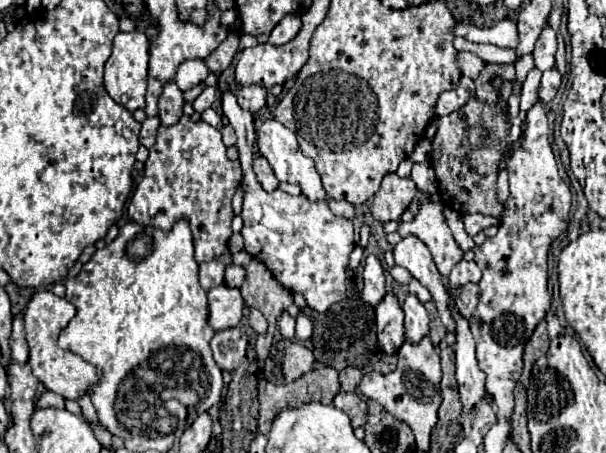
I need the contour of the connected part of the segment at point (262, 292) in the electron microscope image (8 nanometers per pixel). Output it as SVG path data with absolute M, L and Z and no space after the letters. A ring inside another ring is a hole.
M252 258L252 262L246 266L246 280L240 286L242 298L248 308L256 308L264 314L268 320L268 332L258 336L256 340L256 354L258 354L258 366L264 366L264 360L268 358L270 352L270 342L274 340L276 332L276 322L282 314L292 304L292 294L272 278L272 272L262 264Z

